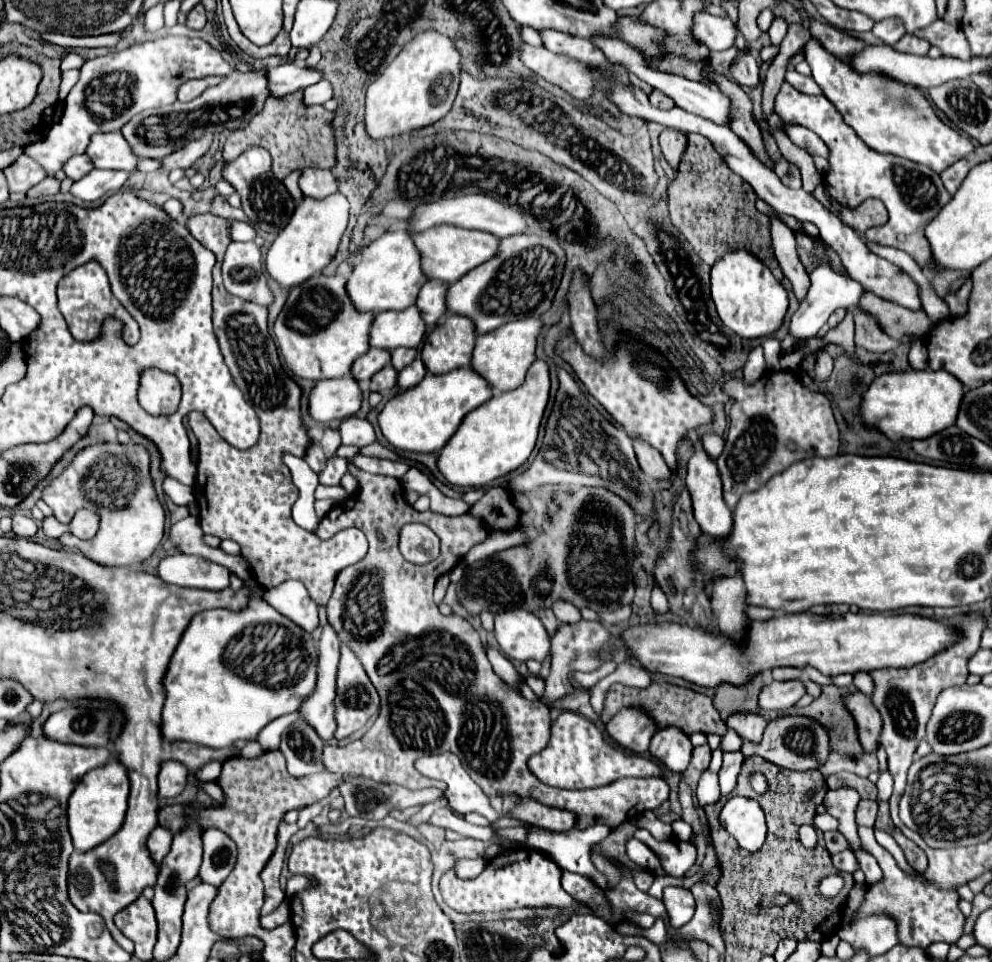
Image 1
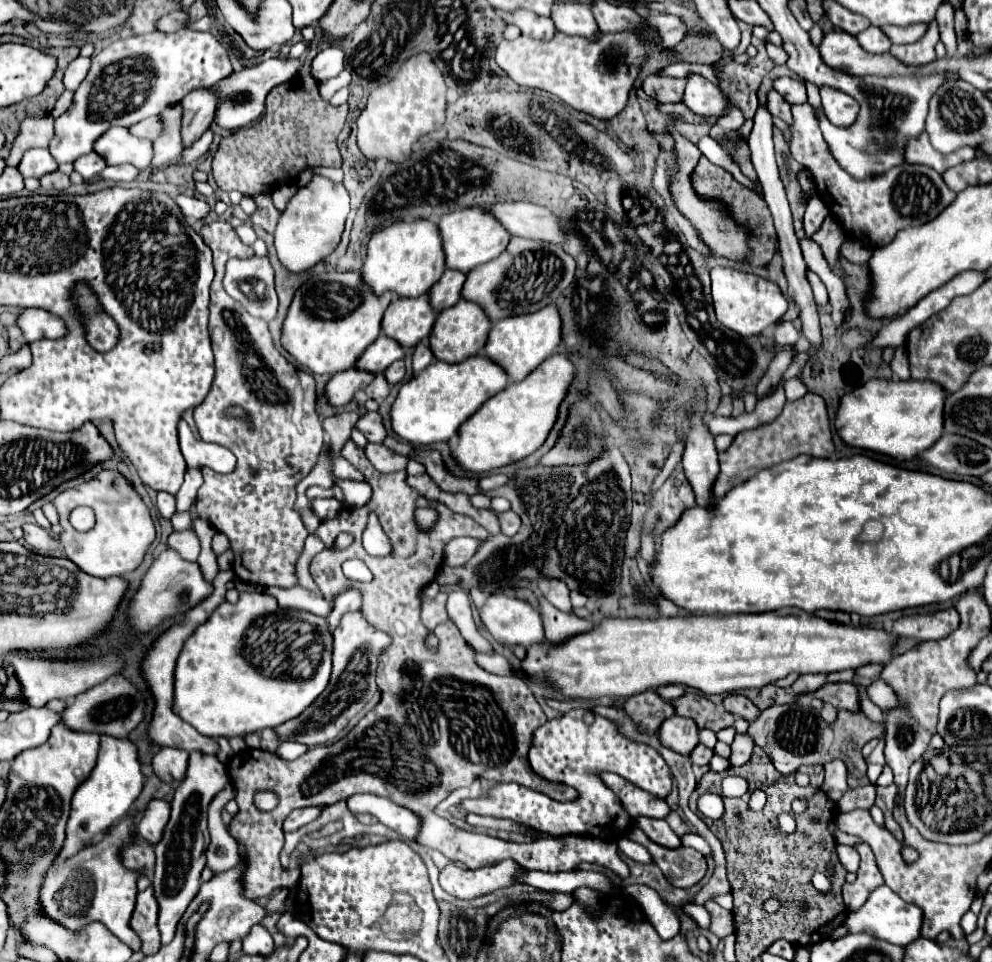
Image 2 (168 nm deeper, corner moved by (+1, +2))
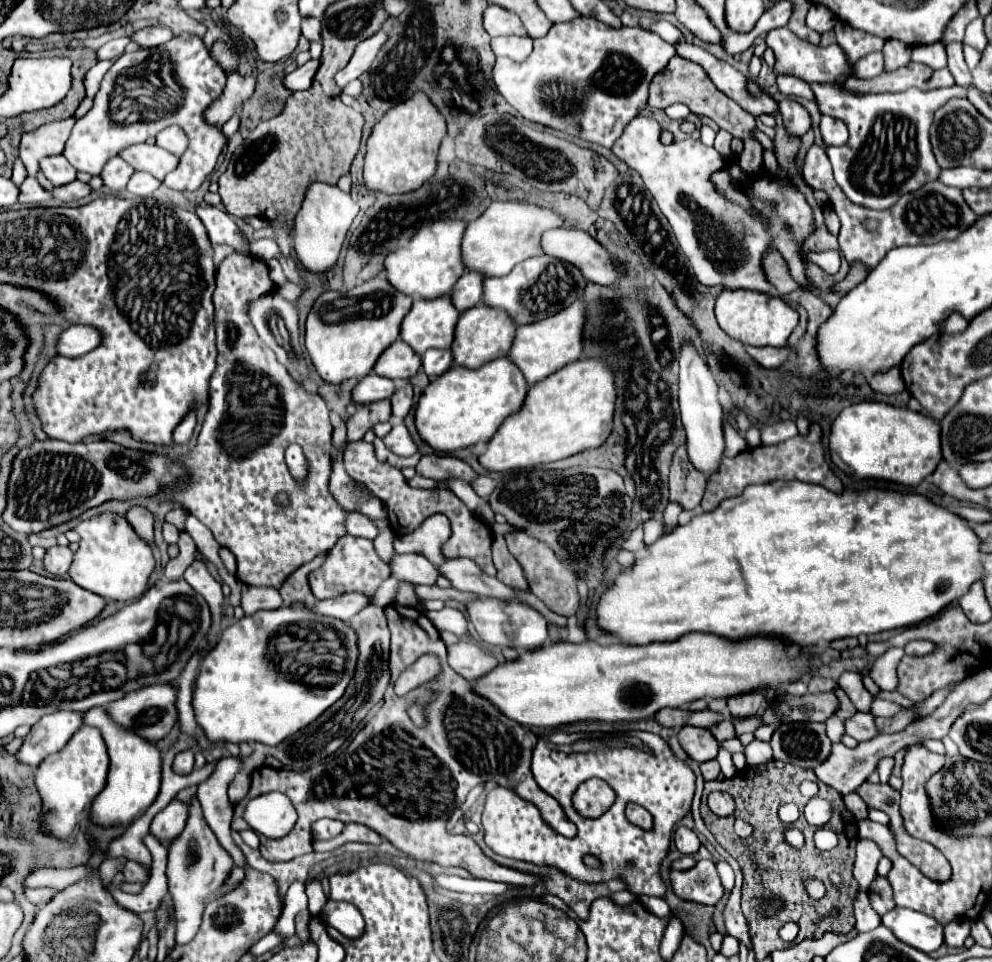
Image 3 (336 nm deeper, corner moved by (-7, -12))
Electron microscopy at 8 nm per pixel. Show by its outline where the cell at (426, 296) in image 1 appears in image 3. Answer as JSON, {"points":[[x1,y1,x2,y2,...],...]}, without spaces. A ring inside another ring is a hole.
{"points":[[464,273,454,285,454,291,450,293,450,297,452,297,452,305,460,313,464,313,466,309,482,301,482,279,484,277,480,273]]}

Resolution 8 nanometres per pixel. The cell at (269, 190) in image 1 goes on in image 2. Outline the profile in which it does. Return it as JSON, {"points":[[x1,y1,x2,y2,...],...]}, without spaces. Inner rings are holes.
{"points":[[260,193,260,197,254,197,254,201,258,203,258,209,256,209,256,213,250,217,252,223,258,225,258,227,262,227,262,229,268,231,268,233,274,233,280,213,278,213,276,207,272,205,270,193]]}

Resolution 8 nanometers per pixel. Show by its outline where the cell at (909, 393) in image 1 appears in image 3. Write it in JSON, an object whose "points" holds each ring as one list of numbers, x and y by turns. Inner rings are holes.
{"points":[[862,401,840,411,830,429,830,457,856,479,884,479,908,487,918,485,942,461,940,423,930,415,882,401]]}

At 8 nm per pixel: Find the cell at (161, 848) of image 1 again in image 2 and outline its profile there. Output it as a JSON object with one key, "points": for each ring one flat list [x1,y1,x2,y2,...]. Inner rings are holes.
{"points":[[154,799,146,805,142,813,142,821,138,823,138,833,146,841,156,845,164,833,168,819,170,819,170,803,164,799]]}

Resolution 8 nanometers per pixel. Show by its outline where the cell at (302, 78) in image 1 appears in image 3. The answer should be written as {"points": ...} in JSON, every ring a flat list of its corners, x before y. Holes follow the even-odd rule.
{"points":[[378,31,378,33,372,35,370,39,362,41,362,43,356,47,356,53,352,55,350,63,348,63,342,71,336,73,336,85,338,85,338,87,344,87,344,85,348,85,350,81,358,79,364,71,368,71,370,65,372,65,372,61,374,61,374,57,376,57,376,53,378,53,380,47,384,45,384,41,386,41,386,33,384,33,384,31]]}

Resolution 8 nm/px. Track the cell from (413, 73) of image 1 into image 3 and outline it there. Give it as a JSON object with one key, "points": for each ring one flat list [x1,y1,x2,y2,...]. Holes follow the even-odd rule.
{"points":[[414,91,408,99,392,105,374,125,366,143,364,181,368,189,394,195,422,187,436,171,436,155,444,135,446,119,436,111,436,105,424,91]]}

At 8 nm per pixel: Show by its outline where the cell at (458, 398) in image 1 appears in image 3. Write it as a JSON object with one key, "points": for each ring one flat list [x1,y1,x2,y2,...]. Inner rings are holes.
{"points":[[508,357,486,363,480,369,452,365,444,375,430,381,430,385,422,391,414,411,414,425,420,439,432,449,440,453,452,453,476,443,486,443,502,425,502,421,520,409,524,397,524,375]]}

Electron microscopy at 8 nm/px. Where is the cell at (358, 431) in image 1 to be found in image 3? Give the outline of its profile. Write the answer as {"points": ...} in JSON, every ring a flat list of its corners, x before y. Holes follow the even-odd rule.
{"points":[[404,423,394,425,394,429,392,429,382,441,384,441,384,445,386,445,390,451,394,451,394,453,400,455,400,457,410,457,410,455,416,453,416,445,414,445,414,441,410,439,410,433,408,433,408,429,404,427]]}

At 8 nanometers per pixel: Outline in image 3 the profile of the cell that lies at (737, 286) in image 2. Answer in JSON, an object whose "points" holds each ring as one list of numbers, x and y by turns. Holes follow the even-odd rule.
{"points":[[724,289,716,299,716,319,726,335,752,347,782,347,786,345,792,329,798,325,798,313,786,301,746,289]]}

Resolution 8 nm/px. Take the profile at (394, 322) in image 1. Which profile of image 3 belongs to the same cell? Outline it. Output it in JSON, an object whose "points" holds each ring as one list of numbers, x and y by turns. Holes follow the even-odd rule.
{"points":[[450,295,440,299,414,299,410,313,402,321,400,339,418,355,428,349,448,349,454,339,458,315]]}

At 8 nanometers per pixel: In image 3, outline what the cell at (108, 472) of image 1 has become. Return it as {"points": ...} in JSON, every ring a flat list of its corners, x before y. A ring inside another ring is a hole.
{"points":[[106,511,78,523,76,531,80,535,80,549,74,553,74,563,68,571,76,585,116,601,136,599,144,593,148,577,154,571,154,555,150,545,138,537,126,515]]}

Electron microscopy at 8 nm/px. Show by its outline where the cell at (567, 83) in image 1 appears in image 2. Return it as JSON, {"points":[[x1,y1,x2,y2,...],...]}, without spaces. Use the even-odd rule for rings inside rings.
{"points":[[666,13,644,17,644,23,654,31,654,39,648,43,638,31,600,31,598,39,556,31,550,41,540,41,528,35,520,35,514,41,502,41,496,47,494,59,516,85,552,93,580,113,588,113,600,121,610,121,626,107,628,93,638,81,642,65,662,49,674,47,688,33,688,27,680,17]]}

